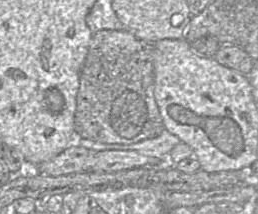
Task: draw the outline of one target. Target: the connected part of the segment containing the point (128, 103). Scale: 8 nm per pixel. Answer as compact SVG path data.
M100 30L92 35L80 72L74 130L76 138L105 144L134 144L158 137L165 129L154 97L154 43L137 38L126 30Z

